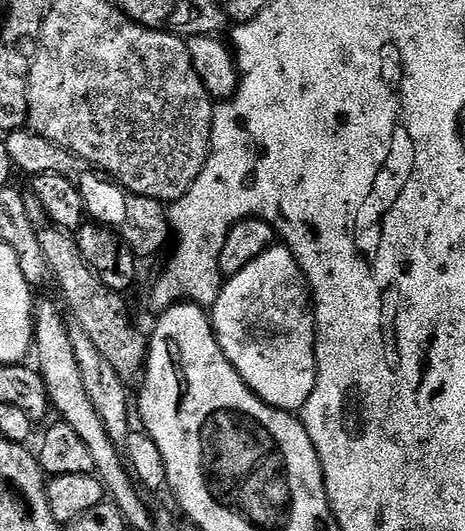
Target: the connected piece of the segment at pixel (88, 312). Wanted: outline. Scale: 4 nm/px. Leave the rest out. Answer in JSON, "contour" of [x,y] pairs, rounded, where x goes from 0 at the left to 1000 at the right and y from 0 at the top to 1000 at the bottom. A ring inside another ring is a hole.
{"contour":[[[77,369],[58,371],[56,395],[65,403],[65,418],[82,441],[82,456],[88,458],[90,475],[99,478],[99,490],[112,508],[110,522],[129,531],[129,546],[146,569],[142,580],[153,601],[174,610],[185,629],[194,629],[194,644],[211,652],[219,674],[228,674],[228,682],[237,682],[237,689],[254,697],[265,716],[299,718],[310,706],[310,687],[318,682],[320,635],[312,627],[308,633],[292,620],[292,610],[275,589],[269,559],[237,546],[237,539],[228,539],[206,522],[185,486],[176,486],[176,471],[159,439],[110,414]]]}

